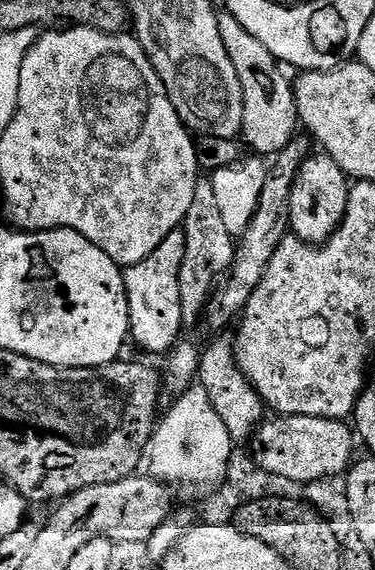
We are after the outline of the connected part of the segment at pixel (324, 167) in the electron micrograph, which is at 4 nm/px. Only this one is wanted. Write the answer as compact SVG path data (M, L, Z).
M316 153L304 162L293 184L290 233L294 237L305 240L311 246L322 246L342 226L348 200L347 173L332 158L327 157L326 153Z

